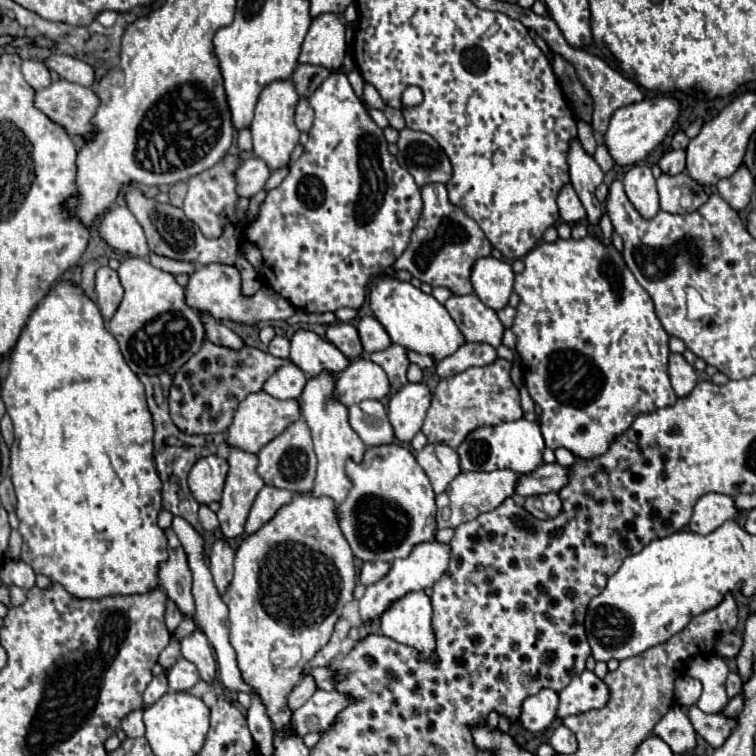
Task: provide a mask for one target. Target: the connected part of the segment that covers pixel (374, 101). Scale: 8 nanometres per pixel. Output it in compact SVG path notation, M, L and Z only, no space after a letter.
M364 84L364 102L368 104L368 108L376 108L376 110L386 108L384 100L380 98L378 90L376 90L372 84Z

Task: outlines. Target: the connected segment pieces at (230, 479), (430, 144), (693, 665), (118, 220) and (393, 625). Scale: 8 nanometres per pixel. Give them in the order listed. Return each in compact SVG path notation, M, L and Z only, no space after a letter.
M232 448L228 456L228 464L230 470L220 500L218 520L222 534L226 538L236 538L244 532L244 522L248 518L256 494L264 486L264 480L256 472L258 456L252 452Z
M404 128L398 138L398 162L414 176L418 186L432 182L446 184L452 164L440 144L426 132Z
M700 654L688 662L688 676L696 676L702 682L702 696L696 706L706 714L718 714L728 702L726 676L728 666L714 654Z
M112 206L102 216L98 224L98 234L108 246L120 252L128 252L140 258L146 258L150 254L144 230L126 206Z
M408 592L400 600L394 600L380 616L382 634L394 638L400 644L418 648L422 658L434 654L434 630L432 630L432 604L424 592Z

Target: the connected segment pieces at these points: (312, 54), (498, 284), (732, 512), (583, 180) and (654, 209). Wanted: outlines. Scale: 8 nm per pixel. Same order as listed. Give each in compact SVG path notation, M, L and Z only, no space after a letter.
M322 14L312 20L312 26L304 38L302 52L298 56L300 64L312 64L338 70L346 52L346 24L340 14Z
M494 256L478 258L470 282L474 286L474 294L492 310L502 310L508 304L514 284L512 266L504 260L496 260Z
M704 494L696 506L690 520L690 530L696 534L710 534L726 520L734 520L738 510L734 508L734 498L724 494Z
M578 138L570 140L568 166L570 166L570 182L572 182L578 198L582 200L582 204L586 208L588 222L598 224L598 220L602 216L602 206L596 200L594 190L598 184L602 184L604 172L600 170L596 160L590 154L586 154L586 150L582 148Z
M636 164L630 168L622 180L626 196L634 204L634 208L644 216L652 218L658 214L658 192L656 192L656 180L652 176L650 166Z

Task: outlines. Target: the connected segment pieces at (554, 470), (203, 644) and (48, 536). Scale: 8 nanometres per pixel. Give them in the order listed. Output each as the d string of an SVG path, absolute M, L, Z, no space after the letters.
M542 464L534 472L522 474L514 488L518 496L538 496L546 492L558 492L568 482L568 470L560 464Z
M194 630L190 636L182 640L182 656L196 664L202 680L214 680L216 678L216 660L214 650L204 636L204 632Z
M56 280L48 288L46 296L36 304L32 316L22 328L22 334L10 354L10 372L2 384L2 400L14 422L14 444L10 450L12 454L10 474L12 474L12 482L14 482L14 490L18 498L18 506L16 506L16 516L20 518L18 530L24 538L22 556L20 556L22 562L30 564L36 574L44 574L52 582L62 584L76 598L104 598L104 596L114 596L114 594L128 596L128 594L144 594L148 590L154 590L158 586L158 564L164 562L168 554L166 554L164 532L156 524L158 512L162 510L162 500L160 500L162 484L154 468L152 416L146 406L144 384L128 368L118 348L118 342L104 326L104 320L96 302L90 300L82 292L80 286L72 284L70 280Z

